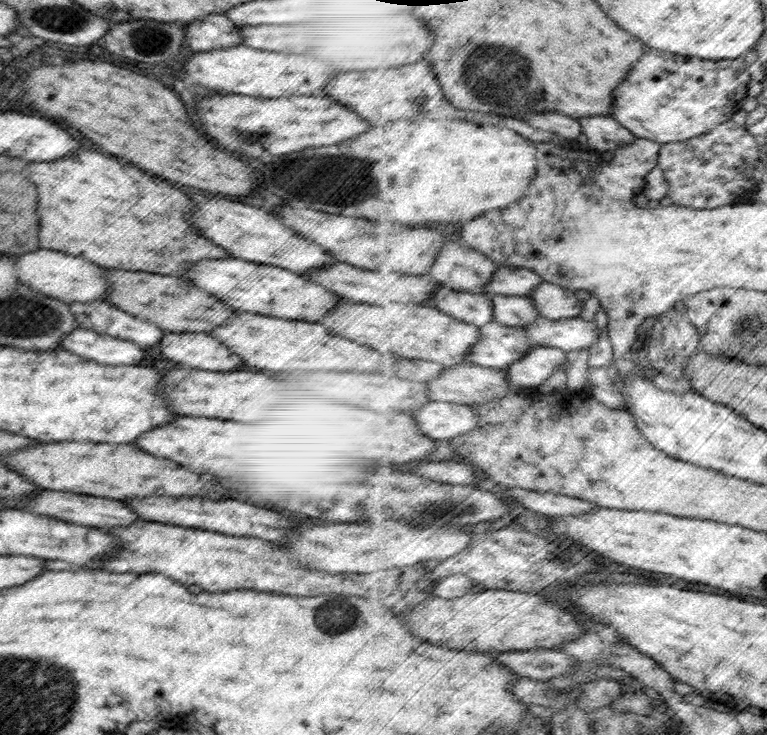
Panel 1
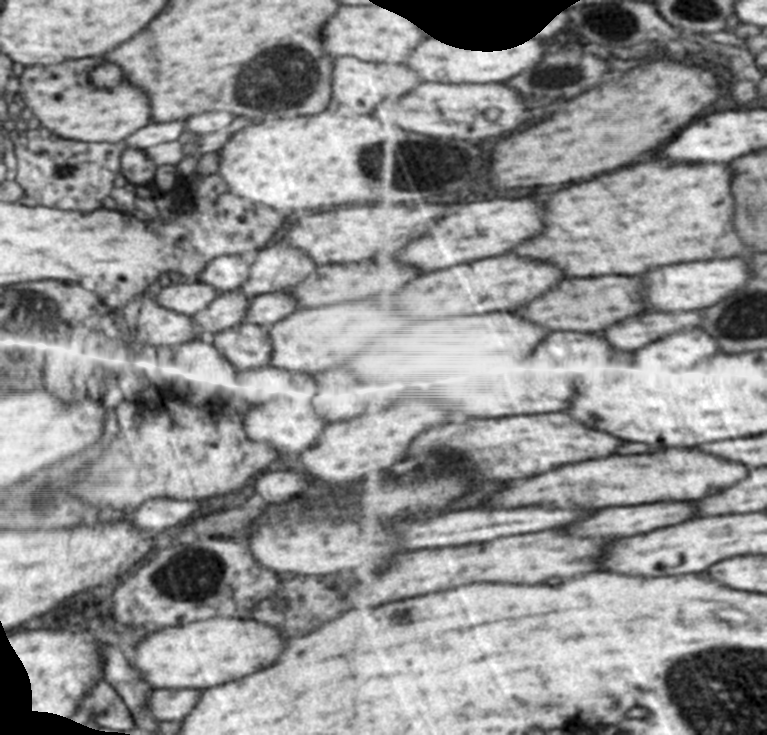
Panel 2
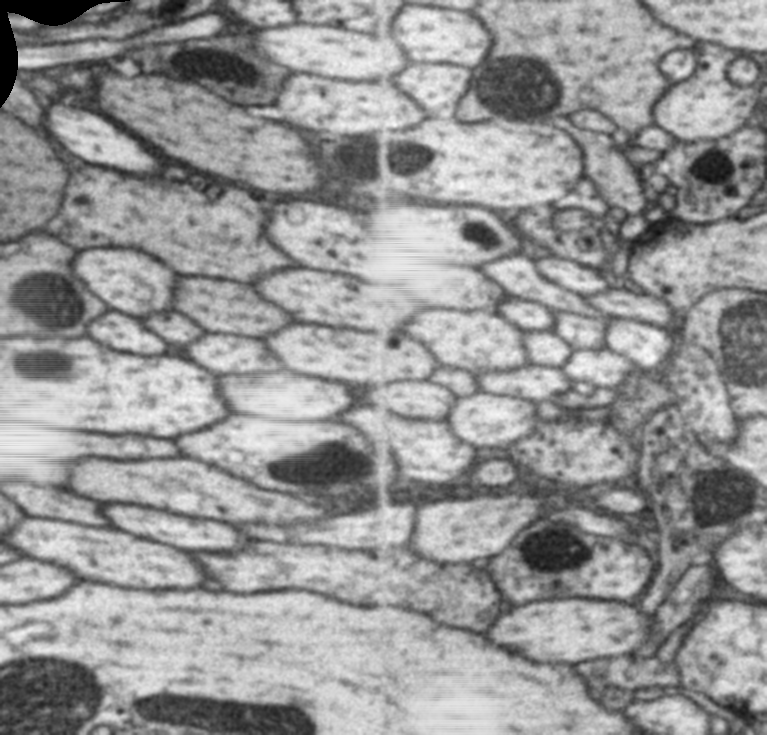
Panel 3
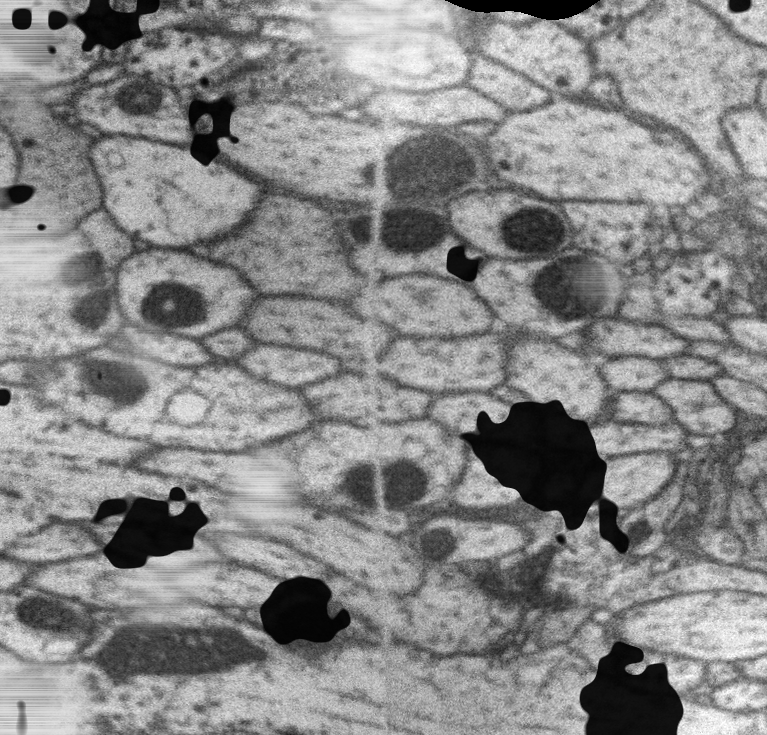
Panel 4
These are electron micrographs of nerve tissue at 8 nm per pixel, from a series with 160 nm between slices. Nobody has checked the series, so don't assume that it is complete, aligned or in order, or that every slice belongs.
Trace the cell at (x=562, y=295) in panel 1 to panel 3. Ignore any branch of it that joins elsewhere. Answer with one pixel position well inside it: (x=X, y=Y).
(x=649, y=309)

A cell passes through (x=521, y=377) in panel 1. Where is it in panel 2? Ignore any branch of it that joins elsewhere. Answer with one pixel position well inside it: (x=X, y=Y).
(x=199, y=362)

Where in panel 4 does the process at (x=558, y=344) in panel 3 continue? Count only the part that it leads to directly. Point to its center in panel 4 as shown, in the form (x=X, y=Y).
(x=627, y=374)

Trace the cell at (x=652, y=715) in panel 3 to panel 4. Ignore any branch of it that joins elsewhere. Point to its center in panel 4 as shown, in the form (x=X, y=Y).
(x=741, y=694)

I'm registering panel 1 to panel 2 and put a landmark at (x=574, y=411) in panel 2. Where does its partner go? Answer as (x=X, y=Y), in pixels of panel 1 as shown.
(x=201, y=411)

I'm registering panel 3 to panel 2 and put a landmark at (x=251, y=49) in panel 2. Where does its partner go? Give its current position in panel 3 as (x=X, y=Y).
(x=536, y=56)

